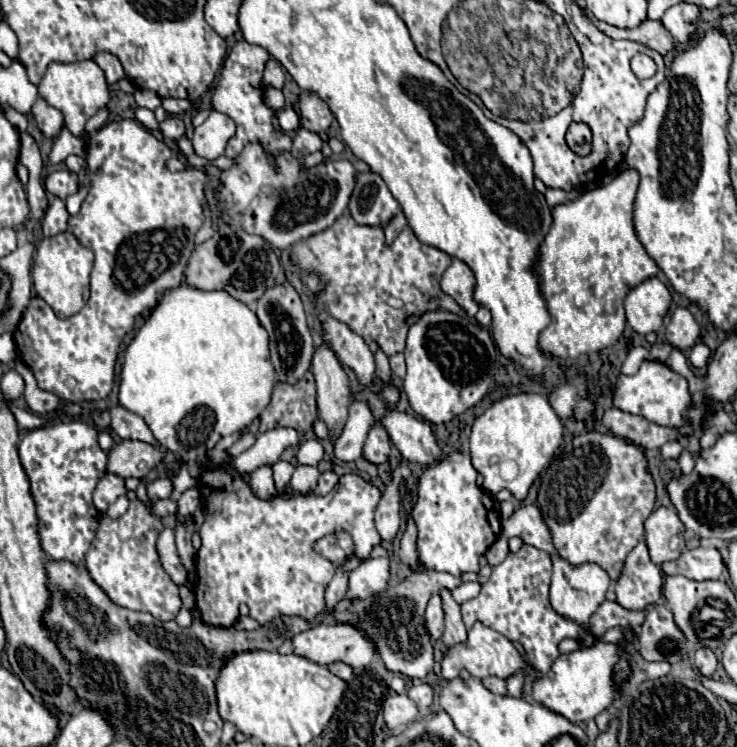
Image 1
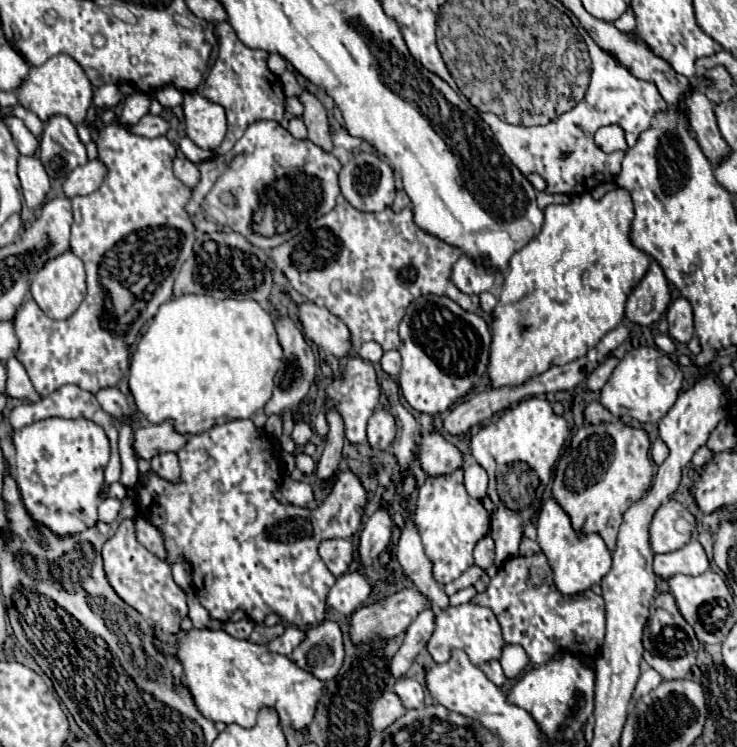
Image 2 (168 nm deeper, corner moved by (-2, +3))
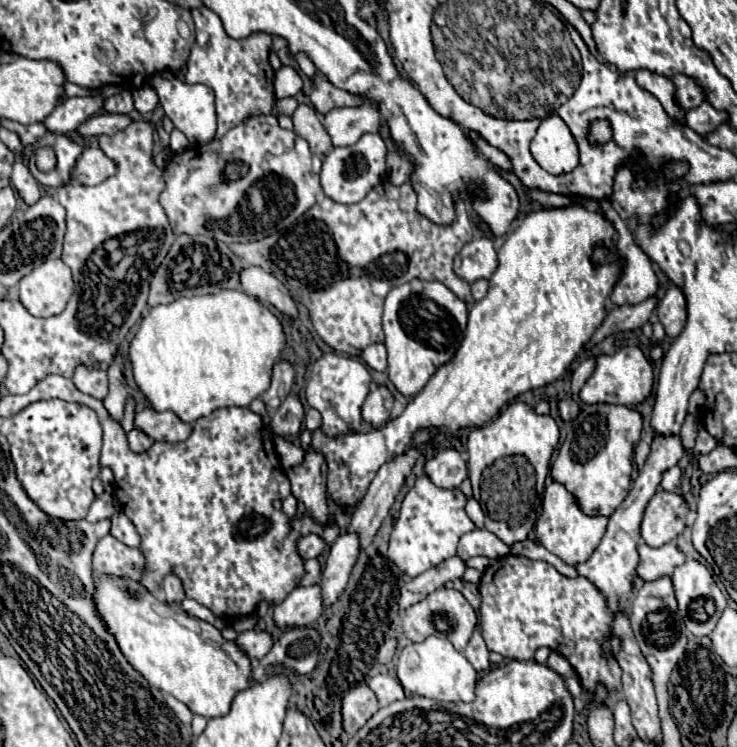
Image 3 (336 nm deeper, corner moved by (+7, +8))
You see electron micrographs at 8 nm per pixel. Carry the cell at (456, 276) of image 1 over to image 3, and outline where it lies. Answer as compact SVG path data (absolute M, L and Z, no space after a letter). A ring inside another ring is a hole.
M477 236L463 246L463 250L455 256L453 270L459 278L467 282L475 282L479 278L489 280L497 268L497 256L493 248L493 240L485 236Z

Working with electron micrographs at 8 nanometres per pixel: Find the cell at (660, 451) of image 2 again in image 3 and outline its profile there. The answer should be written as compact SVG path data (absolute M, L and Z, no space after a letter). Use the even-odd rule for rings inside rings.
M641 440L641 442L635 446L635 464L637 464L637 468L643 466L645 458L649 456L649 452L651 452L651 448L649 448L649 442L647 442L647 440Z

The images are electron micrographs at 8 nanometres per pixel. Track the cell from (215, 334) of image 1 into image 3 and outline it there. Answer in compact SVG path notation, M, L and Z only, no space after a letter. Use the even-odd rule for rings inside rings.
M223 290L219 294L179 298L171 304L151 308L131 340L129 360L133 378L149 406L157 412L171 410L179 420L191 424L217 408L249 406L251 400L259 398L269 388L271 368L281 358L283 344L285 334L279 320L257 298L239 290Z

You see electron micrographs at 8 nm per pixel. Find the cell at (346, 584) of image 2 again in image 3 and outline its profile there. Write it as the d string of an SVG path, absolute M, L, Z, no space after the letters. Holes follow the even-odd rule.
M319 584L307 588L295 588L285 602L275 606L275 624L281 628L291 626L309 626L313 624L325 610L323 590Z

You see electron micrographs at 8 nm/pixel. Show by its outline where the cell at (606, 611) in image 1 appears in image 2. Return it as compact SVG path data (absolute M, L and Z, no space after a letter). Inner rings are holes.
M544 553L532 555L532 557L512 557L504 561L496 577L492 577L490 585L486 587L484 593L478 593L472 603L490 607L500 623L502 629L502 639L506 645L520 645L524 647L530 663L542 665L556 651L566 651L576 657L596 657L600 653L600 647L604 643L604 625L606 625L606 613L604 613L604 599L596 593L582 591L576 595L562 595L552 579L552 567L546 559Z

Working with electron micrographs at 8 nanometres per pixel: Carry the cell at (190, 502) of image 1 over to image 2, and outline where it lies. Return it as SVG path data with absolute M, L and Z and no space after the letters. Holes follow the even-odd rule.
M160 453L150 459L150 465L152 465L154 473L158 473L160 477L164 477L168 481L178 481L178 477L180 477L176 453Z

